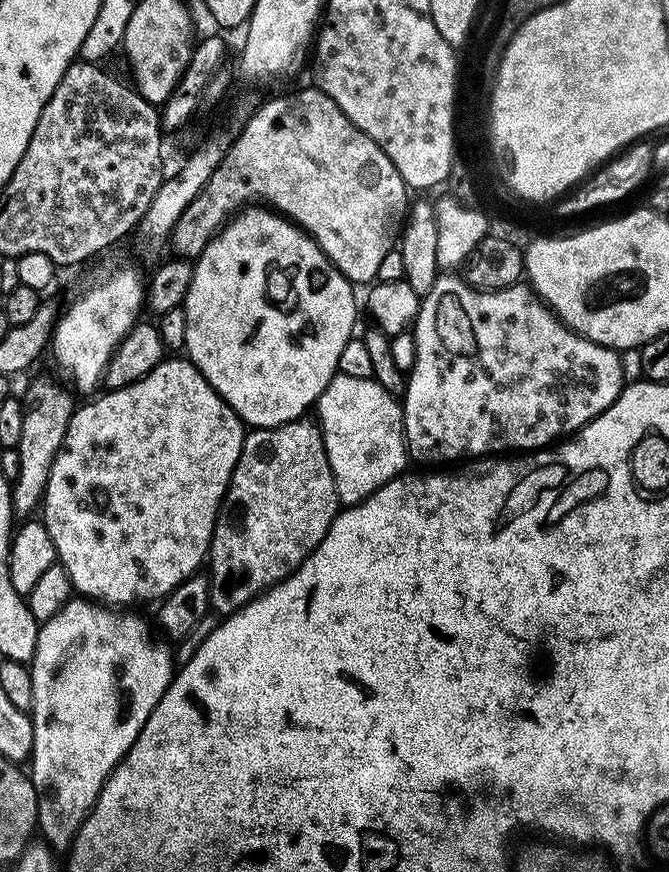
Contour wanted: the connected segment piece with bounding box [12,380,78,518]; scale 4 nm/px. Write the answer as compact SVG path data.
M36 380L22 396L22 438L15 449L20 473L14 476L12 484L12 510L17 517L31 517L35 513L32 511L41 507L54 458L62 446L62 438L66 438L66 426L70 426L72 413L78 407L77 401L72 401L73 393L65 388L56 380Z

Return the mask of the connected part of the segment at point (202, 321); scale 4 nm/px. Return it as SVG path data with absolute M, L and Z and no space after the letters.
M249 206L233 215L228 223L209 240L206 250L197 256L192 265L190 290L182 305L186 314L186 342L183 351L192 365L210 382L210 386L231 408L239 414L245 425L252 428L277 428L291 420L299 420L308 407L319 401L322 390L338 375L338 357L342 354L346 342L353 339L356 328L356 296L354 285L346 279L326 258L326 254L315 244L304 229L293 224L287 216L267 206Z

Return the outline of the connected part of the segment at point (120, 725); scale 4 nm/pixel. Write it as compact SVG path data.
M73 598L68 601L62 610L56 612L54 618L43 621L38 634L38 646L34 650L30 667L32 670L32 681L34 682L34 706L30 713L32 717L32 729L34 730L34 746L30 757L32 772L30 779L34 790L37 791L37 822L38 832L42 837L43 843L47 844L53 852L64 854L71 849L76 841L76 835L81 826L86 822L86 818L92 813L92 807L96 804L96 799L100 797L102 786L107 782L108 775L120 765L124 755L130 750L130 746L138 738L146 718L158 706L162 694L168 689L168 684L172 681L174 675L174 664L172 668L172 656L168 653L169 645L167 643L159 644L152 637L152 628L140 616L135 616L132 610L117 610L112 606L105 606L99 602L93 602L87 598Z

